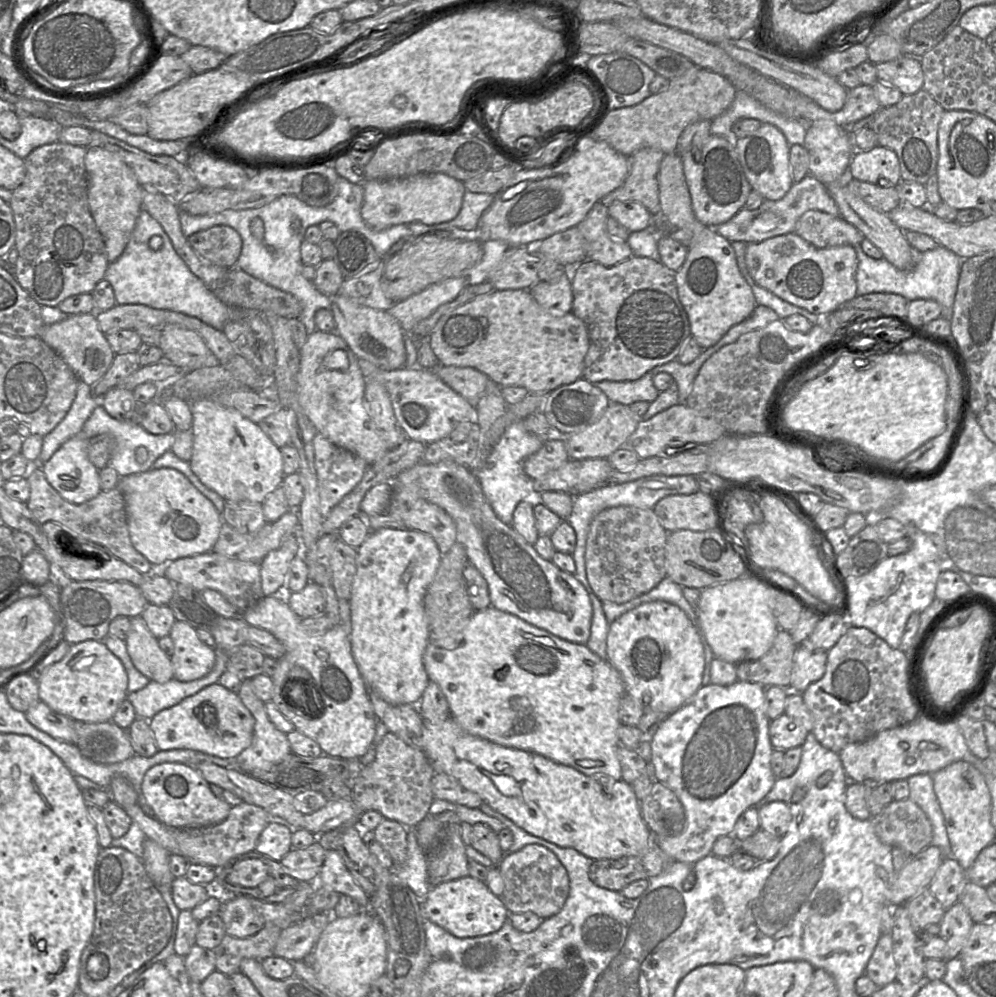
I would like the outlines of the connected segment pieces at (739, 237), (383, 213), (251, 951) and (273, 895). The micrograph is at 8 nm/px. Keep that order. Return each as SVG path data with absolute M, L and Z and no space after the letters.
M808 174L800 182L793 183L782 199L764 200L756 210L748 210L743 207L730 220L713 228L730 242L759 243L779 235L794 233L797 221L809 210L818 210L833 216L840 216L837 204L830 196L826 185Z
M421 173L416 174L413 176L408 176L400 179L384 179L384 180L365 180L364 183L355 183L355 184L363 184L363 203L361 207L361 216L366 224L373 230L373 231L382 231L386 228L392 227L394 225L399 224L410 224L412 222L421 222L426 225L435 225L441 224L444 222L449 222L453 220L458 213L460 212L462 206L462 200L465 193L465 186L464 182L459 181L451 176L448 176L444 173Z
M265 923L255 935L236 938L225 935L213 949L216 955L216 970L227 976L240 972L240 963L245 958L261 961L274 956L273 951L282 929L272 923Z
M256 850L242 854L232 860L247 858L260 859L267 868L266 879L256 887L236 886L236 894L244 894L267 903L282 903L299 886L299 881L291 876L281 865L280 861L273 860Z

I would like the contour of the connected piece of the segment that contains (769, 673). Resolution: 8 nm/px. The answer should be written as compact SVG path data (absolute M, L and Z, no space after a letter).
M778 627L772 647L764 656L736 665L738 680L758 683L765 688L772 685L790 688L796 649L789 631Z

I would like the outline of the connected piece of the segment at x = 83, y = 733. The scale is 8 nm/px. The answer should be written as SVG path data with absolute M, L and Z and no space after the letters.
M76 721L77 747L81 754L98 764L123 762L136 755L128 731L113 721L88 723Z

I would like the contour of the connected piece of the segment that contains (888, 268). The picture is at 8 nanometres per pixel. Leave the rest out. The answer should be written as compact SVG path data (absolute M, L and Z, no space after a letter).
M861 244L853 246L858 258L856 271L857 296L871 293L901 295L909 301L929 299L938 302L943 308L943 317L952 319L953 307L963 259L938 246L923 253L921 260L910 270L899 270L886 259L874 259L864 253Z

